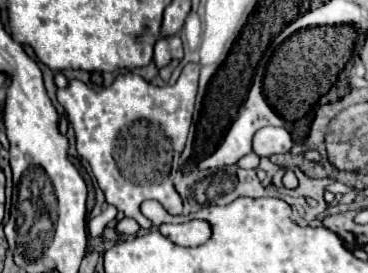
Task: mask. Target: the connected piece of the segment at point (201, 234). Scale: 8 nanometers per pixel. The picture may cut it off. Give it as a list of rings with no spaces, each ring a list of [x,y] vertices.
[[[189,220],[183,224],[163,224],[159,232],[179,246],[199,246],[211,238],[211,226],[205,220]]]

